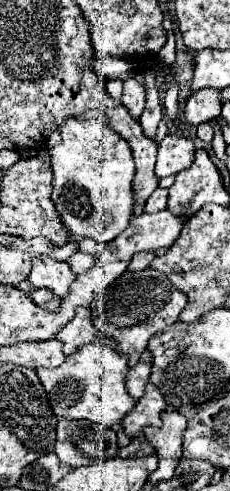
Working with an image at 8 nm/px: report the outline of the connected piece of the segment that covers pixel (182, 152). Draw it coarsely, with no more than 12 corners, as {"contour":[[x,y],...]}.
{"contour":[[167,134],[159,142],[155,174],[175,176],[195,160],[193,140]]}

